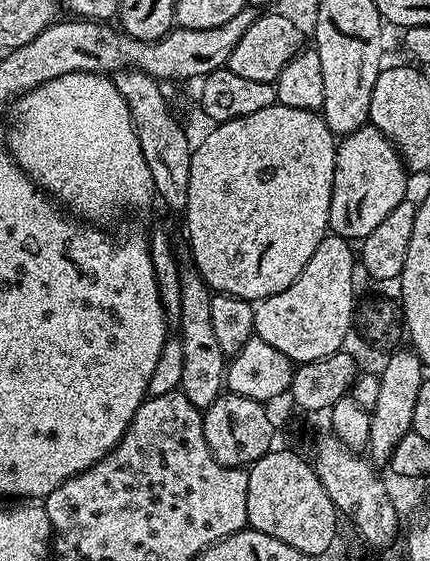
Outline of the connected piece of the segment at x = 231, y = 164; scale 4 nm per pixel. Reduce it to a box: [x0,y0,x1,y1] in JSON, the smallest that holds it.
[182,104,338,304]

